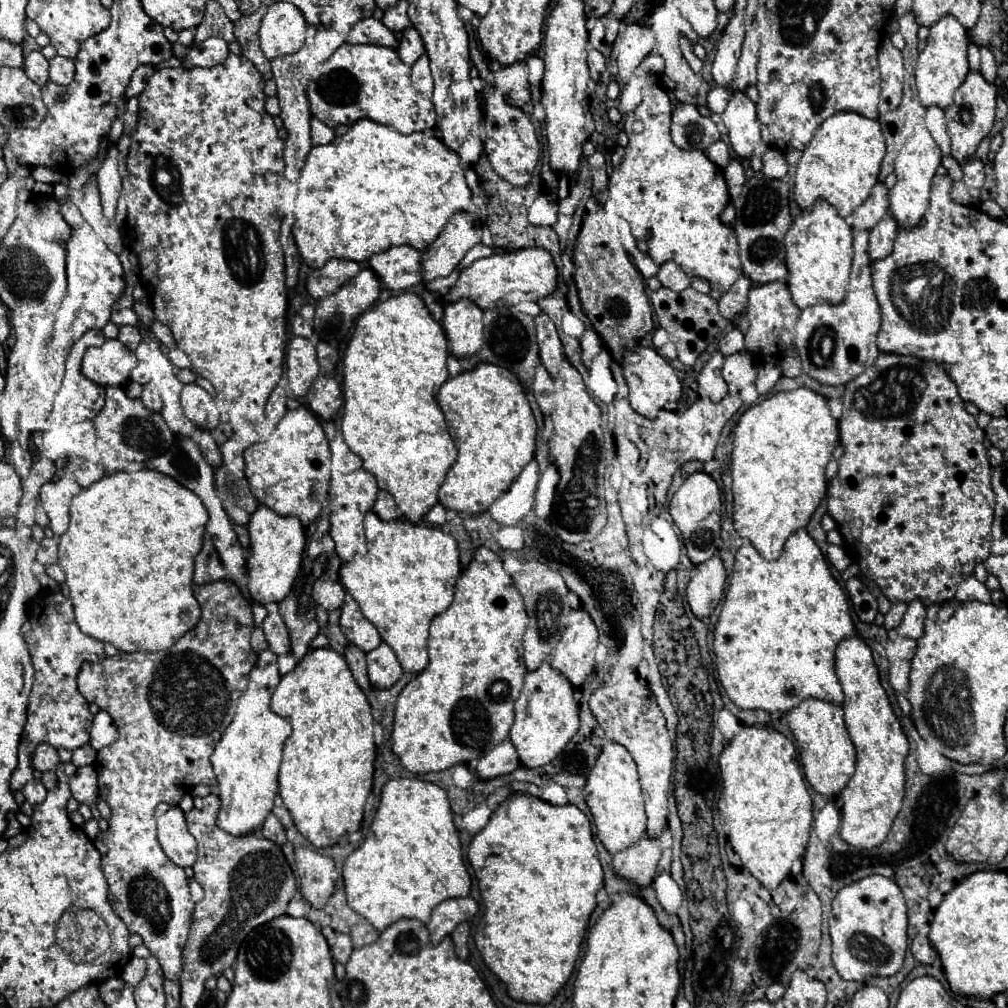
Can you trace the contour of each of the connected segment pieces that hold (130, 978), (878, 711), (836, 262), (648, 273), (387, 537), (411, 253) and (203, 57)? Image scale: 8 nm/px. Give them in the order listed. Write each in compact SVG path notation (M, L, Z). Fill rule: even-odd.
M133 956L133 958L127 962L127 966L125 966L121 978L123 978L127 984L135 986L137 982L141 982L141 978L145 976L145 972L147 972L147 962L145 962L143 958Z
M847 638L837 646L835 670L845 692L845 726L857 752L857 770L841 792L839 836L853 848L871 850L887 840L887 834L903 806L905 756L909 750L909 740L895 718L885 690L877 678L871 648L861 638Z
M817 202L811 210L805 210L789 228L785 236L785 266L789 270L789 290L791 298L797 304L797 308L807 308L817 302L829 302L839 304L845 298L849 276L851 276L851 260L853 260L853 230L851 226L837 214L837 208L833 208L827 202Z
M635 252L633 254L633 258L635 258L635 264L637 264L637 268L639 268L639 272L645 276L645 278L651 278L651 276L655 276L657 274L657 264L653 264L653 260L647 256L647 254L641 254L641 252Z
M373 512L365 516L365 536L369 550L365 556L355 556L341 568L341 584L357 600L363 616L379 628L385 644L389 644L405 672L421 672L429 664L427 640L433 616L445 612L453 602L455 582L459 578L459 548L457 540L437 526L421 526L415 522L383 522Z
M391 246L369 258L369 268L379 276L383 286L393 292L407 290L421 282L419 250L413 246Z
M211 36L207 40L203 40L201 44L193 44L183 60L185 66L215 66L215 64L221 64L225 62L229 54L229 48L227 48L227 42L217 38L217 36Z

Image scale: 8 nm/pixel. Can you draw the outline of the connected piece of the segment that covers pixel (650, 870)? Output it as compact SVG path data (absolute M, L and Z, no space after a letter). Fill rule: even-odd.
M643 836L637 844L613 856L613 870L619 878L633 880L639 886L649 886L657 874L655 868L661 852L659 840L649 840L649 836Z

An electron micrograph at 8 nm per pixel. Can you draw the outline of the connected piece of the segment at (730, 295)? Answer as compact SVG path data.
M741 276L721 298L719 298L719 312L723 318L731 320L741 310L747 308L747 292L751 288L751 280L747 276Z

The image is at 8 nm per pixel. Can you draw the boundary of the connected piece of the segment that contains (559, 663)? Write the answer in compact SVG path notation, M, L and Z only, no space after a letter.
M573 610L565 618L565 630L547 662L561 672L573 688L581 688L595 666L599 638L591 616L585 610Z

